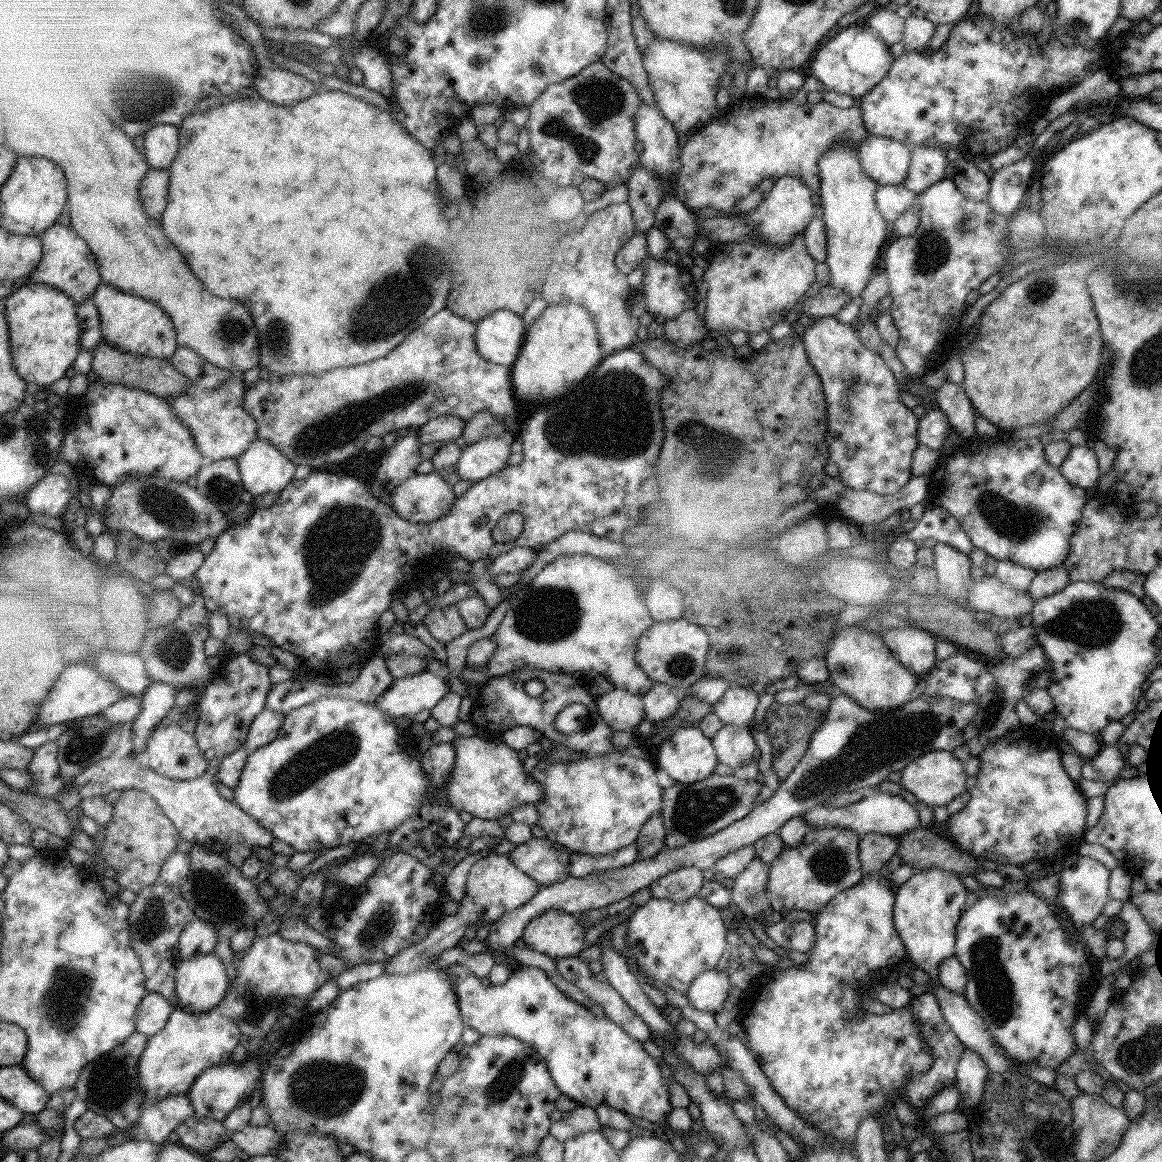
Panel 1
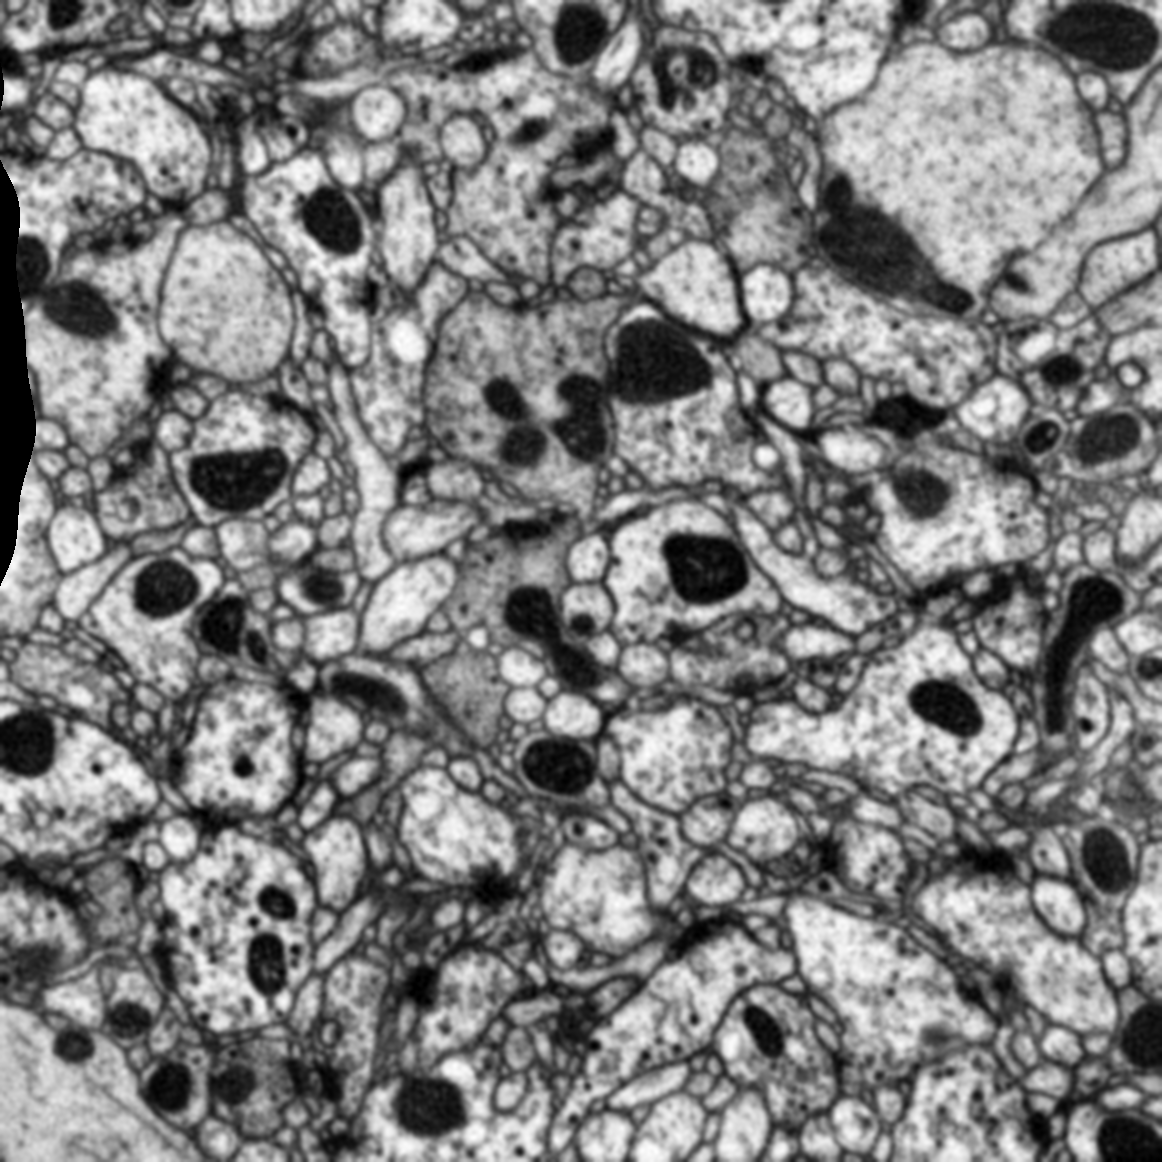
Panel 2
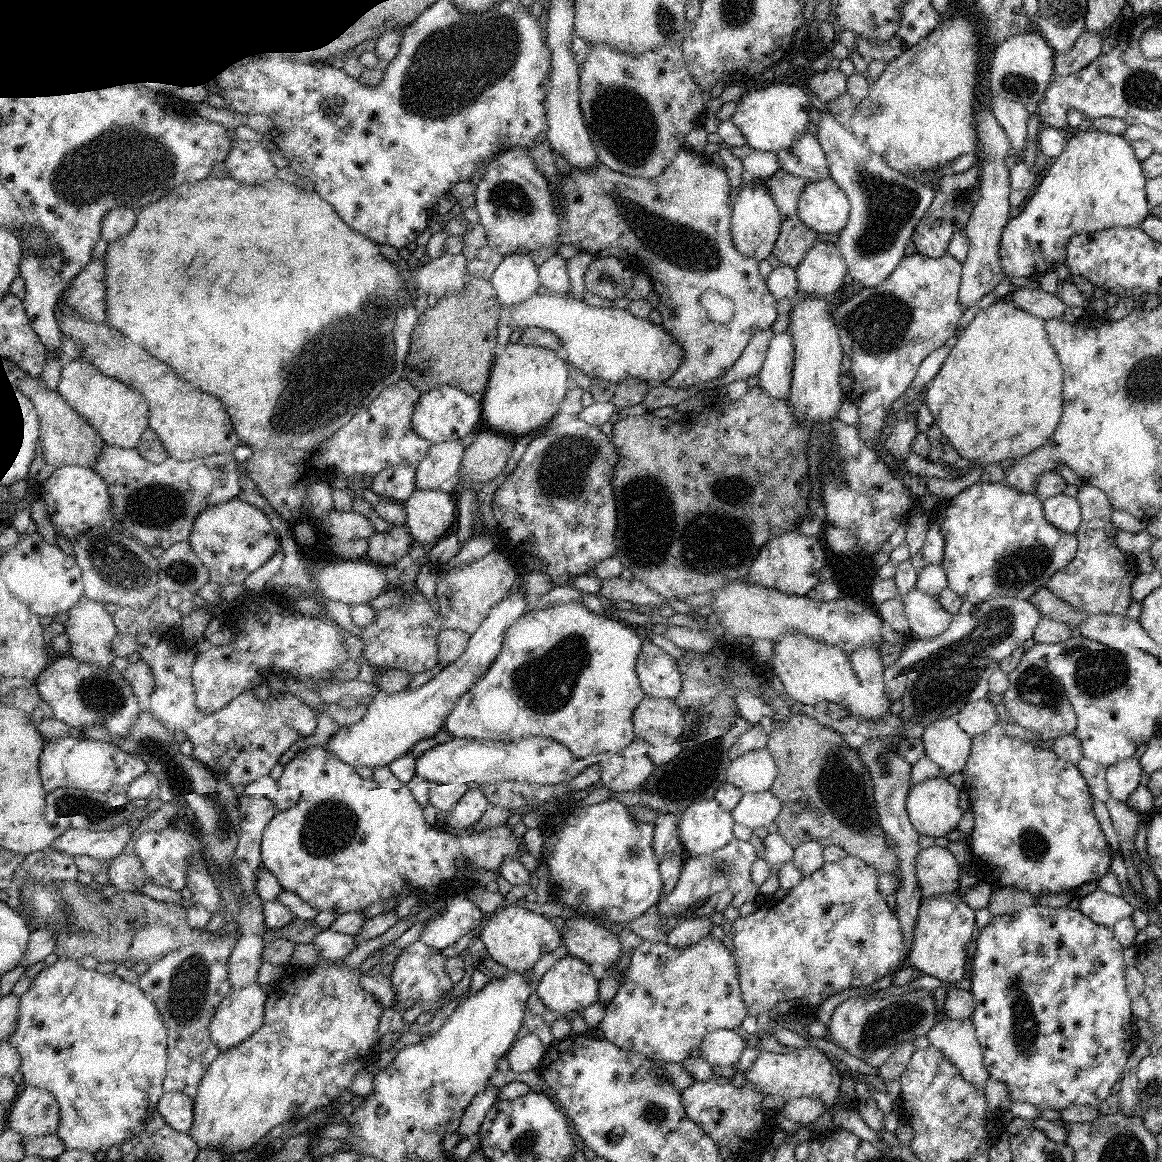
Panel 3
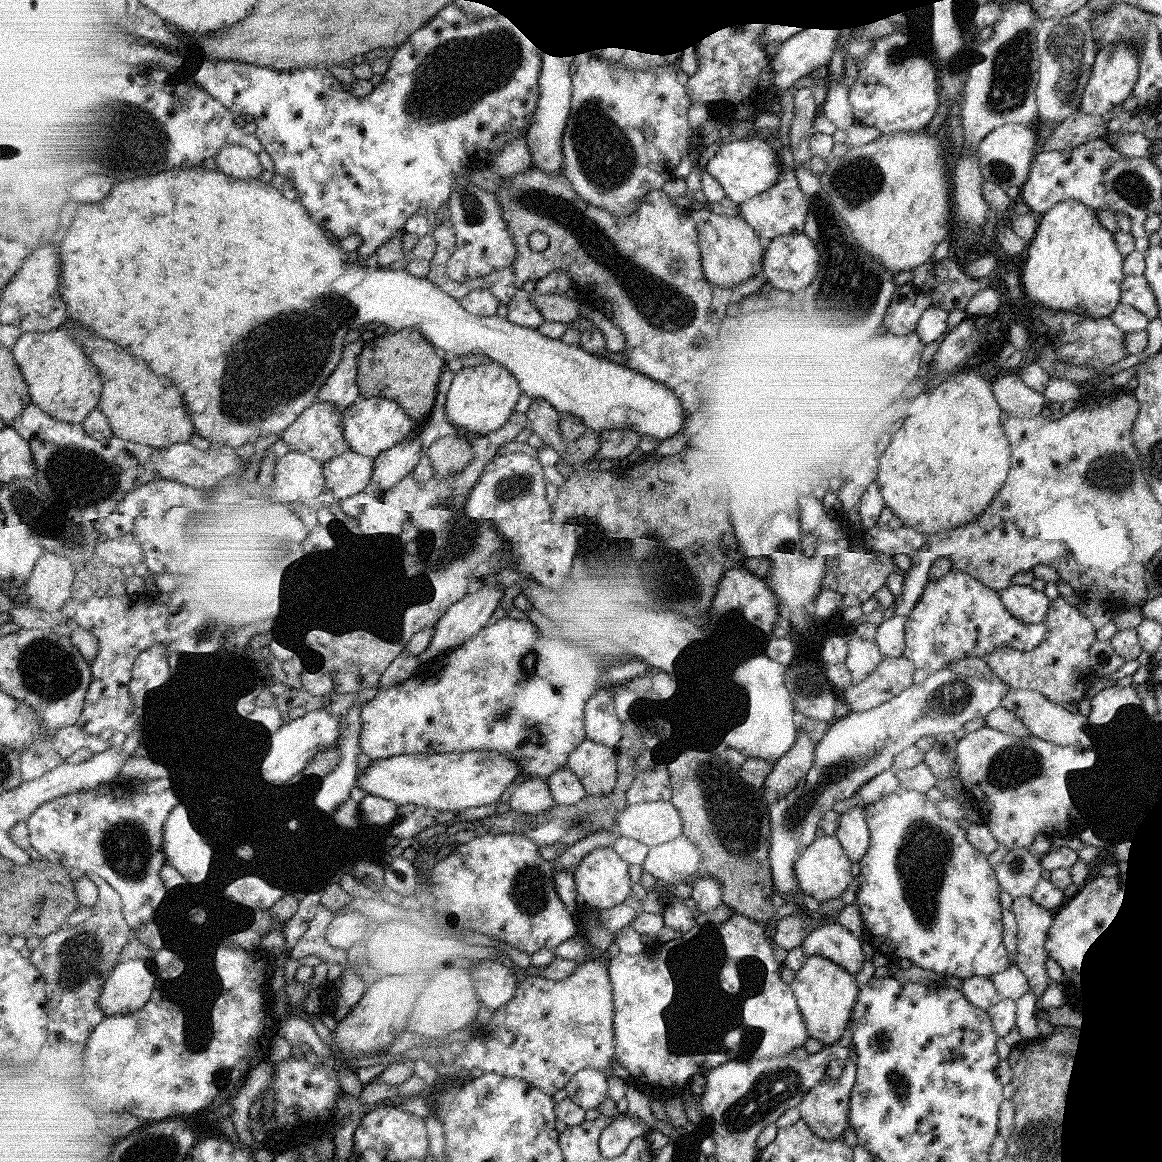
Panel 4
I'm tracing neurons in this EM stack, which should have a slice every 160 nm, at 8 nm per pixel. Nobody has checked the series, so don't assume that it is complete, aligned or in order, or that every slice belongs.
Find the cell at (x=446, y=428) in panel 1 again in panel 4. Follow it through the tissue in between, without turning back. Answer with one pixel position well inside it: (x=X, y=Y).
(x=391, y=467)

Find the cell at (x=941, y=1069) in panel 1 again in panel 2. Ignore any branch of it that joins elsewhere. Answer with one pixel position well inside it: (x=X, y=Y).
(x=354, y=989)

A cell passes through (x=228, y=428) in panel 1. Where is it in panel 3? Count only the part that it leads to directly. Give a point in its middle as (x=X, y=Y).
(x=159, y=504)

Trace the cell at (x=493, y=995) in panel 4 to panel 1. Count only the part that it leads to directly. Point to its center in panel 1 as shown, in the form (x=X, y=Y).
(x=547, y=863)

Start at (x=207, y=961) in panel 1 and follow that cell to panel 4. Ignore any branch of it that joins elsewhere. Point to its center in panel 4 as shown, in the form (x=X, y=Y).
(x=131, y=987)

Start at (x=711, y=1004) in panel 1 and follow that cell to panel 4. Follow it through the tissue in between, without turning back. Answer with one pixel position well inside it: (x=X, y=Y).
(x=587, y=1088)

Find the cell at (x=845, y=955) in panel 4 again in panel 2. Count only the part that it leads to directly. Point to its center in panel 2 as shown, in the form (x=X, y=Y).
(x=356, y=775)

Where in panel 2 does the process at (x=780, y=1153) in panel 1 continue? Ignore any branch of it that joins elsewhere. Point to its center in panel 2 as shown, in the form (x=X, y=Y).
(x=511, y=1089)

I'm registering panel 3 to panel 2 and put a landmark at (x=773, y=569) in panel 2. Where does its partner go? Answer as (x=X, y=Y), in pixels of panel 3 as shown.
(x=472, y=689)

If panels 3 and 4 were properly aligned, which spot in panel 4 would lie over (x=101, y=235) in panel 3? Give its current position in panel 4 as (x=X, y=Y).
(x=78, y=210)

